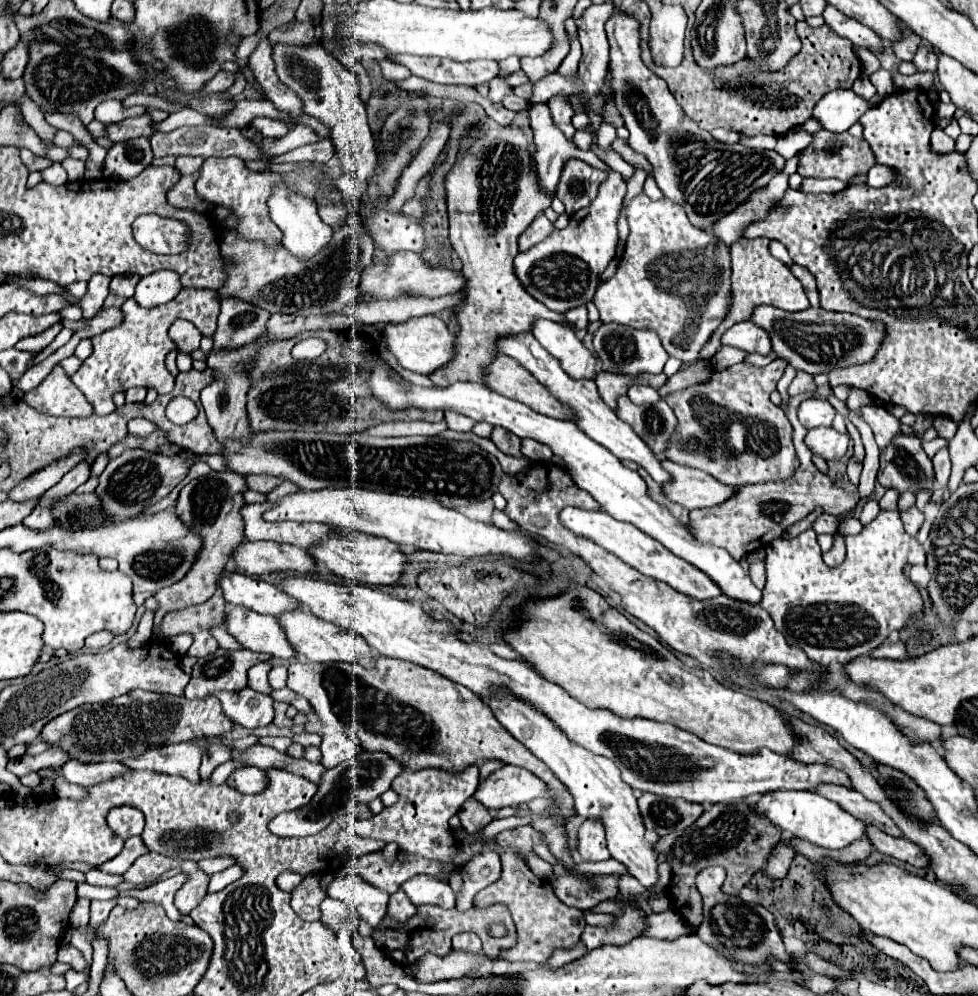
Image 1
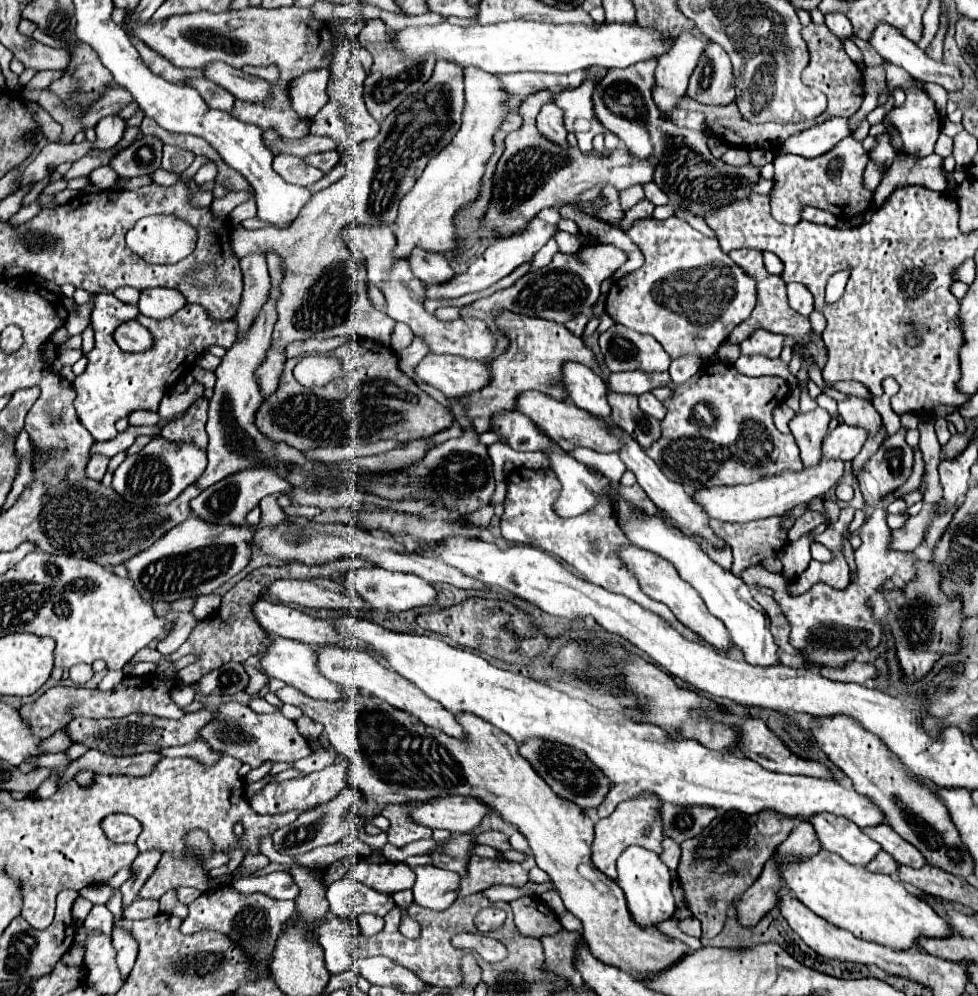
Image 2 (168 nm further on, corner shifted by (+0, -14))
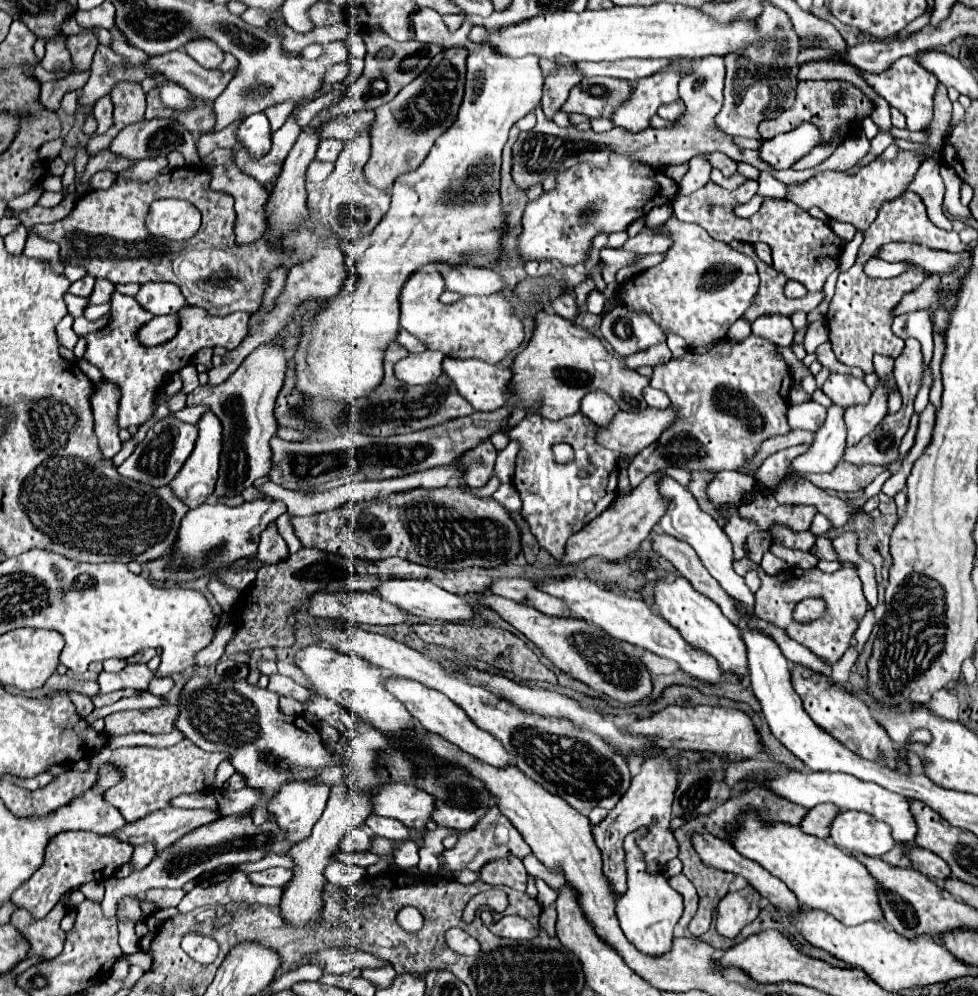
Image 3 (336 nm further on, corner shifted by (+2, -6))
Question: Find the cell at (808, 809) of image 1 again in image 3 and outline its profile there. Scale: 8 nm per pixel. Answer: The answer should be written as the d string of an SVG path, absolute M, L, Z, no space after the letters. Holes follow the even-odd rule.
M854 810L840 812L834 818L830 838L840 850L848 854L862 852L866 856L882 856L896 844L890 826Z

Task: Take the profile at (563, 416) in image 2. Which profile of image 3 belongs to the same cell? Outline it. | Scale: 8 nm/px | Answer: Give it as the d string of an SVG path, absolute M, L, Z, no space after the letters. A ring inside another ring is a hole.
M668 406L666 410L646 408L642 412L618 412L608 428L598 428L598 442L604 448L616 450L620 454L636 456L640 450L644 450L646 446L656 442L660 438L660 432L664 432L676 418L678 418L678 412L672 406Z

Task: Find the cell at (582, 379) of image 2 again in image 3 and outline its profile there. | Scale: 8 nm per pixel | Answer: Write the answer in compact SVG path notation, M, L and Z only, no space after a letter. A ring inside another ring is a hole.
M592 392L592 394L584 396L584 400L582 400L582 414L586 414L598 426L604 426L604 422L608 422L608 418L612 418L612 414L616 414L616 410L620 410L620 408L604 392Z

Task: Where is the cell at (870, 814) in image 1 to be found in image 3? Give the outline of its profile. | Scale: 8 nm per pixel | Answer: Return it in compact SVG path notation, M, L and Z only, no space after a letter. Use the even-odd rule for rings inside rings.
M912 848L908 854L910 854L910 860L912 860L912 866L928 878L946 880L946 878L952 876L950 866L940 856L936 856L934 852L928 852L924 848L916 848L916 850Z

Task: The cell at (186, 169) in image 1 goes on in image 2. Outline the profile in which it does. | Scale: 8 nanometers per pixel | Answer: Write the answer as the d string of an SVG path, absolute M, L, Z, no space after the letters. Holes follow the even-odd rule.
M208 162L208 164L204 164L204 166L202 166L202 168L196 172L196 176L194 176L194 182L196 182L196 184L214 182L216 174L218 174L218 168L216 168L216 164L214 164L214 162Z

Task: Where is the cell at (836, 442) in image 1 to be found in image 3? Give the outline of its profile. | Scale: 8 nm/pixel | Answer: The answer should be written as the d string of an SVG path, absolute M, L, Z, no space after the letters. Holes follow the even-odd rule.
M878 378L868 404L846 408L844 420L848 426L848 446L858 444L866 434L870 434L886 414L888 414L888 388L886 380Z

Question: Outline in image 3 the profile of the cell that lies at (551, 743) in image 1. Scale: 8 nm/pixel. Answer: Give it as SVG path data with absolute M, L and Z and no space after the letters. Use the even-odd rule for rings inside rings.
M632 834L624 840L624 850L628 866L628 892L616 900L616 916L630 944L634 944L642 954L658 958L672 948L674 926L678 924L684 910L682 896L670 888L668 880L662 874L646 872L646 862L642 860L642 854Z

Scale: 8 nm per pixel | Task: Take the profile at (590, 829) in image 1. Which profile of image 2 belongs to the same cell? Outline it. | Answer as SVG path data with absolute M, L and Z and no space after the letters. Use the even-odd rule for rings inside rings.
M650 794L640 796L638 800L630 800L630 802L622 802L608 818L600 818L594 826L594 842L592 842L592 864L604 872L608 878L616 878L616 858L620 856L620 852L630 846L630 844L638 844L644 846L652 852L660 852L662 846L662 822L658 818L658 808L660 802L656 798L652 798ZM650 828L650 836L642 836L642 832Z

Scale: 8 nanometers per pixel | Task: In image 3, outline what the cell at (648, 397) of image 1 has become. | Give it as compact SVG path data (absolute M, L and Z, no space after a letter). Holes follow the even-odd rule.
M646 386L642 394L644 394L646 404L648 404L648 406L652 406L652 408L668 408L668 406L670 406L668 396L666 396L664 392L660 392L660 390L654 390L654 388Z

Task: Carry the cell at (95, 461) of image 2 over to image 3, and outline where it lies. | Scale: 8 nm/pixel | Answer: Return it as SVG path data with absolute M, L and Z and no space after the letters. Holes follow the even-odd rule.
M100 382L98 392L92 398L92 408L96 422L94 430L104 458L114 458L122 448L122 440L118 436L120 426L116 426L116 402L120 402L120 390L116 390L112 382Z

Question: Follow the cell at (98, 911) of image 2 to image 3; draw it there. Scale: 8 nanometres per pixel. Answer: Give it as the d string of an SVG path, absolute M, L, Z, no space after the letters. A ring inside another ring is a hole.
M88 882L88 884L80 886L80 892L88 900L102 900L102 896L104 896L104 884L102 882Z

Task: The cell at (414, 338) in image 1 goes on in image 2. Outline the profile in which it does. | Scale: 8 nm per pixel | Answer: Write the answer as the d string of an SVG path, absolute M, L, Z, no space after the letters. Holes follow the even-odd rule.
M426 354L414 368L414 374L428 386L438 388L448 398L480 390L490 380L486 364L452 354Z

